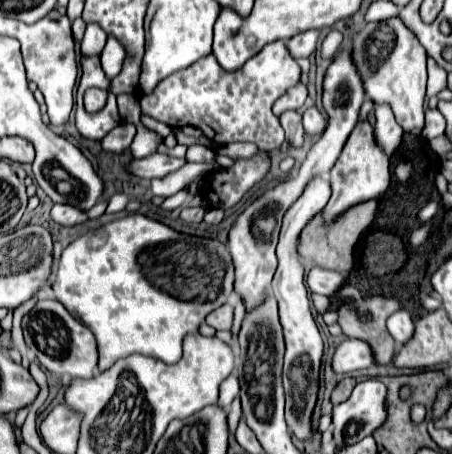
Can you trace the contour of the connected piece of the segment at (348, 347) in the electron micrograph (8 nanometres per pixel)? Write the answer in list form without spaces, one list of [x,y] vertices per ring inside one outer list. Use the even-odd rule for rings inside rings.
[[[346,339],[344,343],[340,343],[332,361],[334,371],[340,375],[374,365],[378,363],[376,363],[376,355],[372,353],[372,347],[360,339]]]

